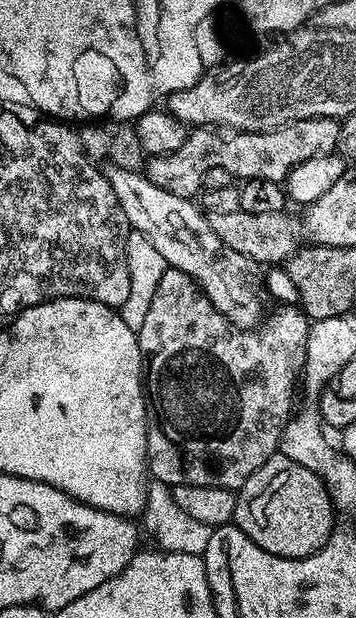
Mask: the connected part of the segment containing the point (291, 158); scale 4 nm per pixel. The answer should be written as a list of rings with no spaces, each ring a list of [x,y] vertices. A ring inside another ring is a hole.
[[[329,116],[295,120],[292,124],[274,128],[272,132],[231,130],[224,134],[211,126],[199,126],[188,131],[185,142],[181,142],[181,150],[168,156],[150,157],[145,164],[145,175],[157,186],[169,190],[169,194],[177,194],[186,200],[198,197],[198,192],[204,191],[203,179],[213,166],[225,167],[229,174],[240,181],[283,182],[301,162],[309,162],[309,158],[332,155],[339,147],[339,126],[340,121]]]

